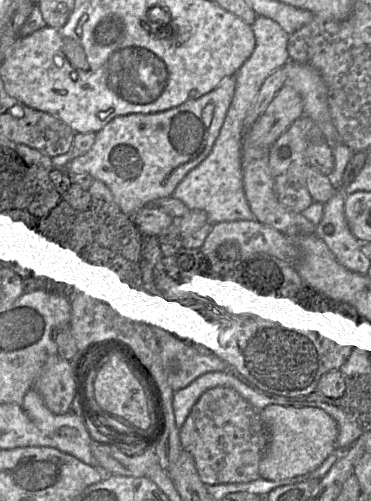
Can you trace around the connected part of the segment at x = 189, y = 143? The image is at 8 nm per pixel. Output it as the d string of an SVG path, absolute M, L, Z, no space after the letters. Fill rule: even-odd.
M236 76L224 79L215 89L177 107L156 112L118 116L96 133L95 142L84 155L65 167L69 177L89 174L111 191L120 210L130 219L149 203L171 197L189 171L210 153L236 87Z

